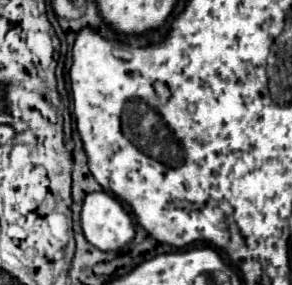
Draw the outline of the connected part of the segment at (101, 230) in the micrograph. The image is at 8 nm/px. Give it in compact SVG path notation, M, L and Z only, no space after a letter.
M88 193L80 217L82 233L100 251L120 251L136 235L134 221L122 203L108 193Z

